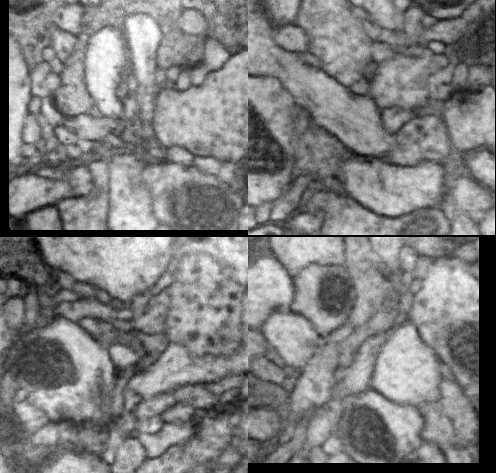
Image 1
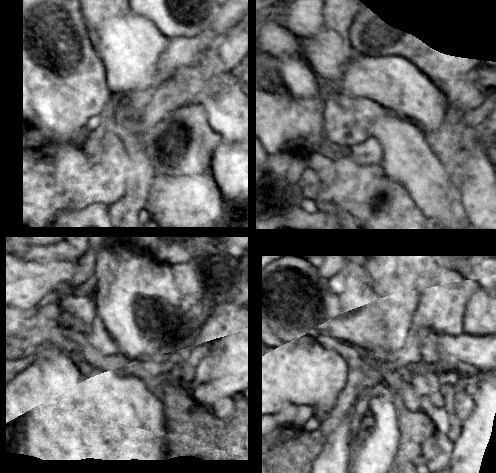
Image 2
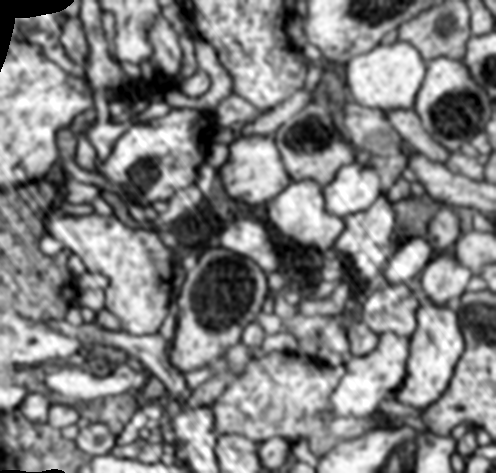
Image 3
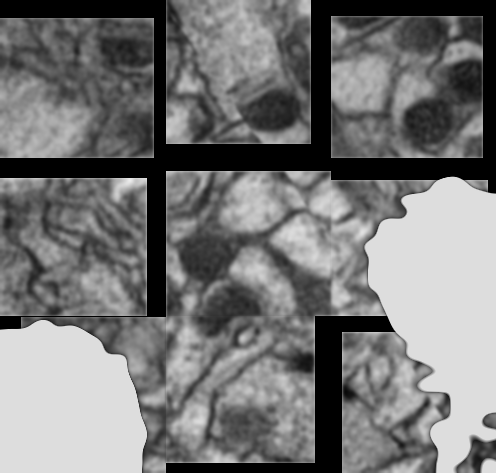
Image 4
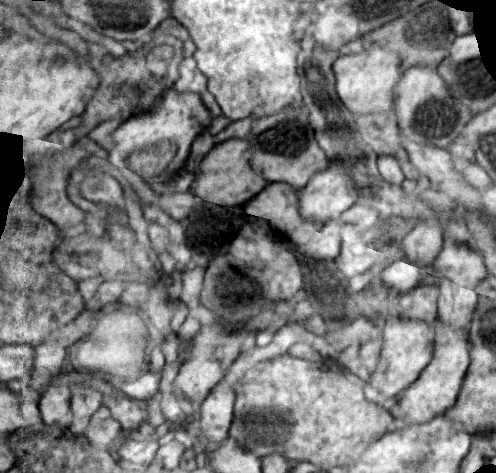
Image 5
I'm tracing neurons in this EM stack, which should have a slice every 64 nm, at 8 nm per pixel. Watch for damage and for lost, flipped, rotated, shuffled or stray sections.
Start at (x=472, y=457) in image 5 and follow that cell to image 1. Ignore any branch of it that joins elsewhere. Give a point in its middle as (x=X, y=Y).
(x=306, y=224)

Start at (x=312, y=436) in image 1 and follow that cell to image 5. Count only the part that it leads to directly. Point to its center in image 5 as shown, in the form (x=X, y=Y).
(x=476, y=175)

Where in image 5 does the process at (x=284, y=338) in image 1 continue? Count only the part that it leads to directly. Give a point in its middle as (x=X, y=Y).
(x=325, y=198)

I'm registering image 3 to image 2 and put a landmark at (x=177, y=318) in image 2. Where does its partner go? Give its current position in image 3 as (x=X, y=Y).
(x=147, y=203)

